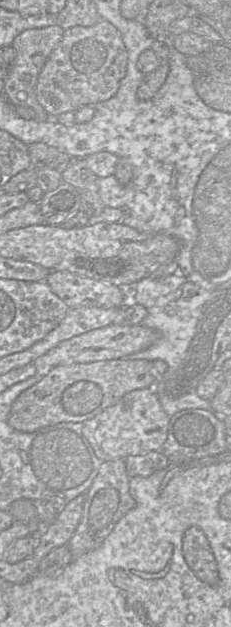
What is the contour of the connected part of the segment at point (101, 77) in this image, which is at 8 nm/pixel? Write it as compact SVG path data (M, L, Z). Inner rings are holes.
M100 20L91 27L69 28L39 74L37 100L50 117L107 101L117 93L125 77L127 63L128 52L121 35L109 21Z

